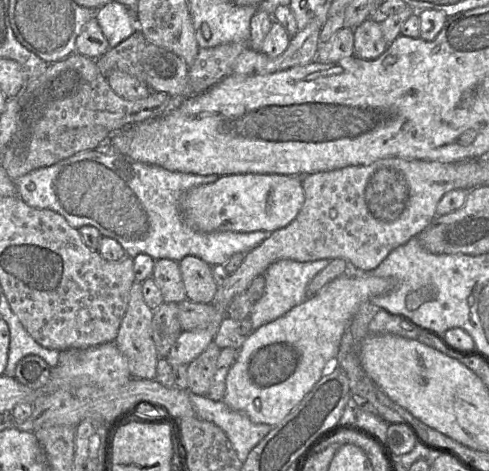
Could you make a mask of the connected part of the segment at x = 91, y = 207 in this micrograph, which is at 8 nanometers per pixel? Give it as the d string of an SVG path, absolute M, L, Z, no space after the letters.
M89 150L74 154L57 163L33 170L16 182L17 196L27 205L37 209L47 209L63 216L67 223L79 229L90 225L95 227L102 237L116 240L128 257L147 254L154 260L171 259L181 261L186 256L196 256L211 266L224 265L229 258L239 252L247 253L269 237L270 232L200 232L191 228L184 220L181 202L184 194L197 186L216 182L222 175L197 175L169 171L157 165L149 165L114 152Z

